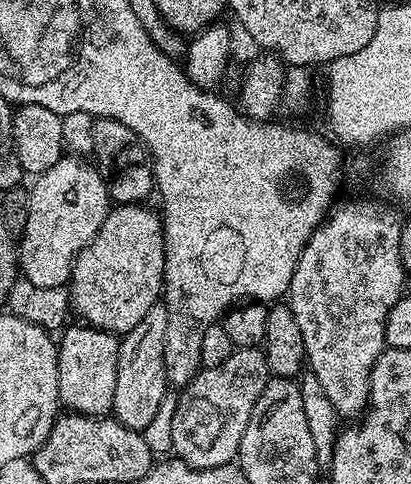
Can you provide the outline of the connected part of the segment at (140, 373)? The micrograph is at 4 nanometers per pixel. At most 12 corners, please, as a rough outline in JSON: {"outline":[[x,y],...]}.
{"outline":[[166,308],[120,338],[111,413],[143,432],[169,393]]}

